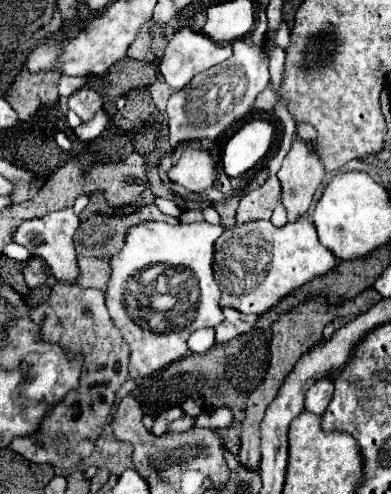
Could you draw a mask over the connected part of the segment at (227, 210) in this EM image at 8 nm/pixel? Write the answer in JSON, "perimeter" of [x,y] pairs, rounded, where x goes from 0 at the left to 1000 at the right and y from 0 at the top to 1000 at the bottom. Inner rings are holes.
{"perimeter":[[[570,407],[570,411],[545,411],[545,419],[565,431],[565,455],[570,460],[596,460],[601,455],[601,423],[606,423],[606,411]]]}

